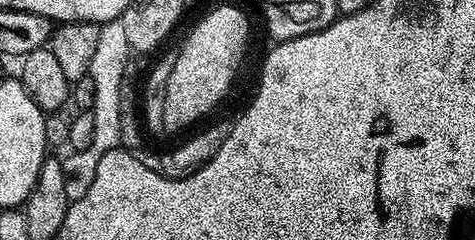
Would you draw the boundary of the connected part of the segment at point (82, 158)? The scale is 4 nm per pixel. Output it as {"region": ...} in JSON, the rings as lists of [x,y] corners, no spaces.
{"region":[[[119,19],[108,21],[99,25],[97,35],[97,51],[93,54],[90,77],[96,88],[96,98],[90,109],[93,115],[92,142],[84,149],[68,152],[68,157],[62,158],[65,173],[65,195],[68,202],[81,199],[89,191],[93,183],[93,175],[97,175],[97,163],[101,163],[101,155],[116,148],[120,144],[121,135],[121,99],[125,96],[123,89],[123,76],[127,73],[127,60],[133,57],[127,36]]]}

